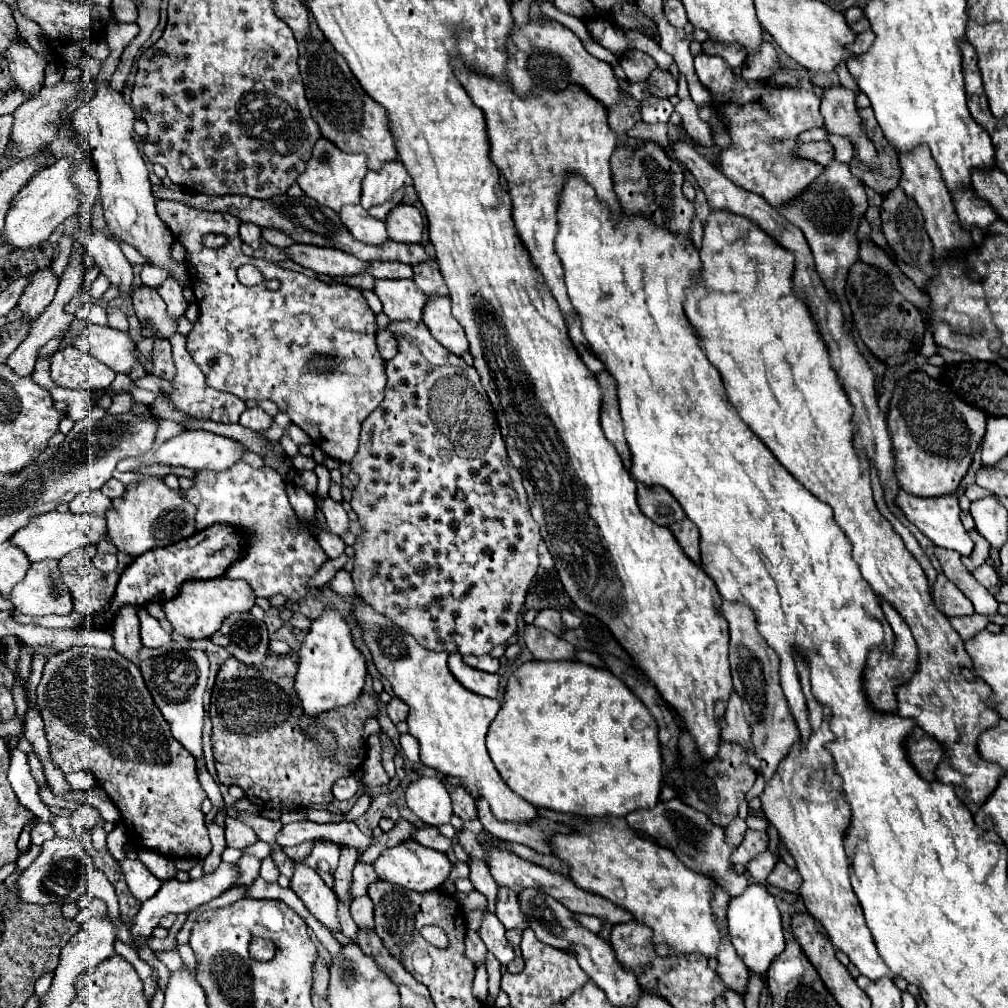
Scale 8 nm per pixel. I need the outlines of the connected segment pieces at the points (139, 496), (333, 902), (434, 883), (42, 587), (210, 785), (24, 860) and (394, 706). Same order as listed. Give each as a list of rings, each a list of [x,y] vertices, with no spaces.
[[[147,478],[137,484],[129,484],[127,492],[113,500],[113,508],[107,512],[107,536],[115,548],[131,558],[145,554],[157,546],[171,546],[195,532],[195,508],[183,500],[181,490],[171,490],[161,478]]]
[[[297,862],[297,870],[291,878],[291,890],[305,902],[311,914],[325,928],[329,928],[331,932],[341,932],[337,918],[337,896],[313,868]]]
[[[409,840],[405,842],[403,846],[395,846],[391,850],[385,850],[375,862],[375,872],[381,880],[385,882],[391,882],[391,884],[397,884],[397,886],[403,886],[407,890],[415,890],[415,892],[429,892],[429,890],[437,890],[449,876],[451,872],[451,862],[449,858],[443,854],[443,852],[435,852],[435,850],[429,850],[427,846],[415,842],[415,840]]]
[[[57,560],[31,564],[25,580],[11,592],[11,604],[29,616],[69,614],[73,600],[69,588],[59,580]]]
[[[197,768],[197,772],[199,772],[201,786],[203,786],[207,798],[209,798],[211,804],[213,804],[213,810],[215,810],[215,812],[225,812],[225,802],[223,802],[223,796],[221,796],[221,792],[219,792],[217,782],[211,778],[211,774],[209,774],[205,768]]]
[[[31,844],[29,850],[25,850],[25,852],[19,854],[19,858],[17,858],[17,868],[19,868],[19,870],[25,870],[25,868],[27,868],[27,866],[29,866],[37,856],[39,856],[39,852],[41,852],[41,848]]]
[[[393,696],[393,700],[387,704],[387,714],[389,714],[391,722],[393,722],[393,724],[397,724],[397,722],[401,722],[401,720],[405,720],[405,718],[407,718],[409,708],[407,708],[407,704],[405,704],[401,698]]]

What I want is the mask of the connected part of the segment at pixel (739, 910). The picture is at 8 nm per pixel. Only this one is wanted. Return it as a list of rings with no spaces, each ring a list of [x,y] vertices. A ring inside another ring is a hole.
[[[749,884],[741,896],[731,898],[727,910],[727,922],[731,932],[731,944],[735,946],[737,954],[745,962],[745,966],[753,972],[765,974],[771,960],[779,956],[785,948],[781,916],[775,904],[775,898],[769,894],[765,884]]]

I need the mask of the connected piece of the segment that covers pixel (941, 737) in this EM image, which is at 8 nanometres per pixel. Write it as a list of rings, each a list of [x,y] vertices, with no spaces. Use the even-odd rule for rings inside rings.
[[[711,212],[705,226],[701,262],[701,284],[689,290],[687,300],[683,302],[685,314],[699,338],[699,346],[719,370],[727,396],[739,408],[739,414],[747,426],[765,442],[765,446],[795,476],[795,480],[833,508],[835,522],[853,544],[853,560],[859,564],[863,578],[871,584],[875,594],[887,598],[887,602],[895,606],[911,628],[919,646],[921,664],[917,674],[903,684],[903,688],[899,688],[897,712],[901,716],[913,716],[919,728],[943,744],[945,758],[937,768],[937,780],[953,784],[957,796],[975,814],[1005,776],[1005,770],[981,758],[977,748],[979,734],[993,728],[1001,716],[987,704],[991,698],[991,688],[981,678],[965,680],[961,676],[963,668],[973,668],[961,636],[953,630],[947,616],[933,606],[923,568],[905,548],[901,536],[893,530],[889,520],[885,520],[875,506],[869,482],[869,464],[863,456],[857,456],[853,448],[855,428],[851,424],[851,402],[847,400],[843,388],[839,388],[835,370],[829,364],[827,346],[819,340],[819,332],[815,332],[815,320],[811,320],[807,306],[801,300],[795,300],[795,294],[791,292],[793,256],[783,252],[779,244],[771,242],[763,230],[751,224],[751,220],[731,216],[729,212]]]

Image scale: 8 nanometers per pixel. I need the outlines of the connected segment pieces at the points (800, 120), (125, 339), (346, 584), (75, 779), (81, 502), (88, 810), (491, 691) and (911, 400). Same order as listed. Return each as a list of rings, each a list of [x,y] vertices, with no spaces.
[[[707,54],[695,56],[695,72],[697,72],[701,84],[711,90],[713,106],[721,114],[725,114],[727,122],[731,124],[729,136],[733,140],[733,146],[721,152],[723,174],[729,180],[735,180],[735,184],[739,184],[741,188],[763,196],[775,210],[789,206],[823,172],[823,166],[819,166],[811,160],[791,160],[791,148],[797,146],[797,136],[803,130],[823,126],[817,94],[803,90],[803,88],[773,88],[773,86],[763,86],[759,82],[743,82],[731,68],[727,68],[727,62],[719,56],[707,56]]]
[[[87,324],[87,330],[73,342],[75,348],[87,352],[107,364],[117,374],[131,374],[137,360],[137,342],[129,332]]]
[[[345,570],[337,572],[337,576],[331,580],[331,588],[333,588],[335,592],[339,592],[341,596],[351,596],[351,598],[355,598],[355,588],[353,588],[351,576],[349,576]]]
[[[73,772],[73,774],[67,774],[67,782],[73,790],[89,790],[95,780],[89,772]]]
[[[83,492],[75,496],[69,502],[69,508],[73,514],[95,514],[95,516],[105,516],[105,512],[111,508],[111,500],[101,492]]]
[[[83,804],[72,813],[70,825],[75,835],[79,836],[85,834],[85,832],[91,832],[95,828],[97,820],[99,820],[99,810],[93,808],[93,806]]]
[[[449,656],[449,670],[467,690],[479,696],[499,698],[499,676],[497,674],[485,674],[475,668],[467,668],[461,656]]]
[[[921,370],[907,372],[901,376],[895,384],[893,398],[889,402],[889,432],[893,438],[893,452],[895,452],[895,476],[899,486],[915,496],[923,498],[937,498],[937,496],[947,496],[955,494],[959,488],[959,482],[967,474],[973,454],[979,448],[983,436],[985,436],[985,424],[987,424],[987,414],[981,412],[979,408],[967,404],[963,398],[959,398],[949,386],[941,384],[939,380],[931,378],[929,374]]]

